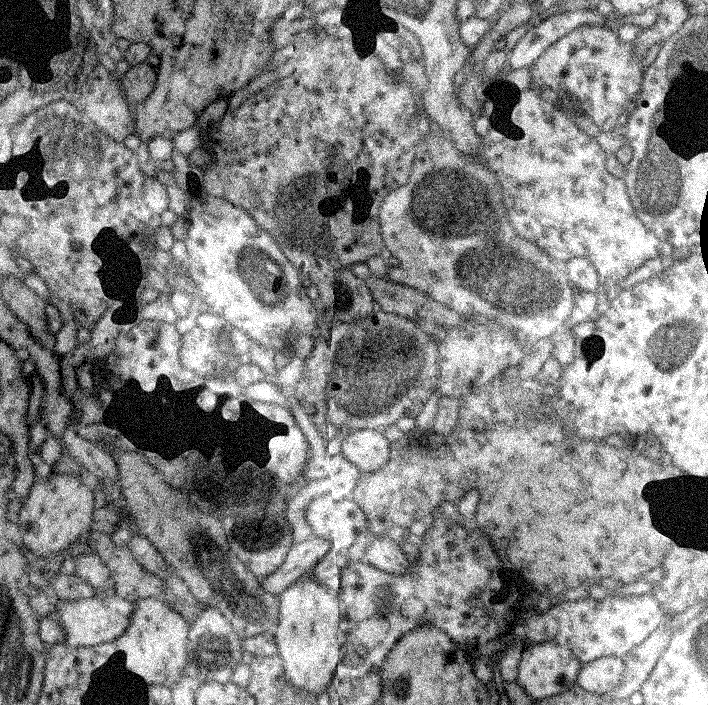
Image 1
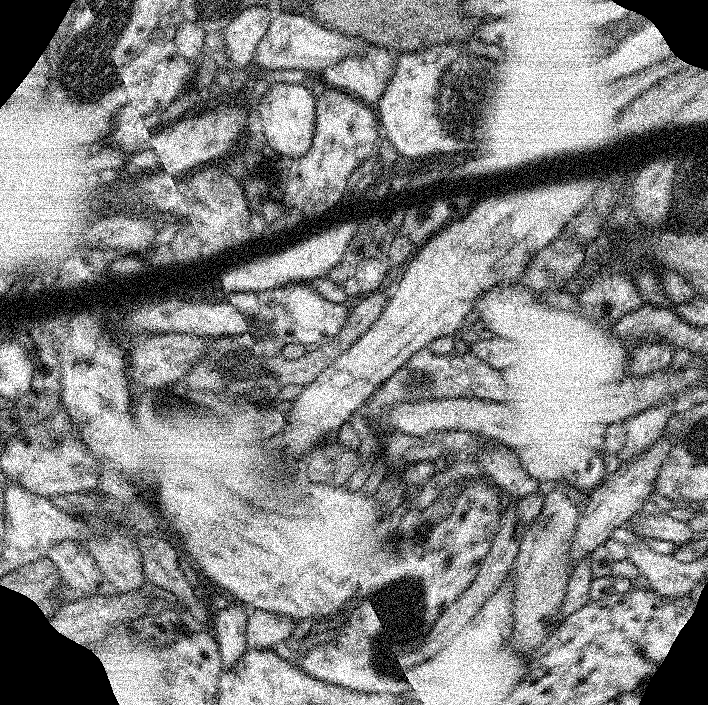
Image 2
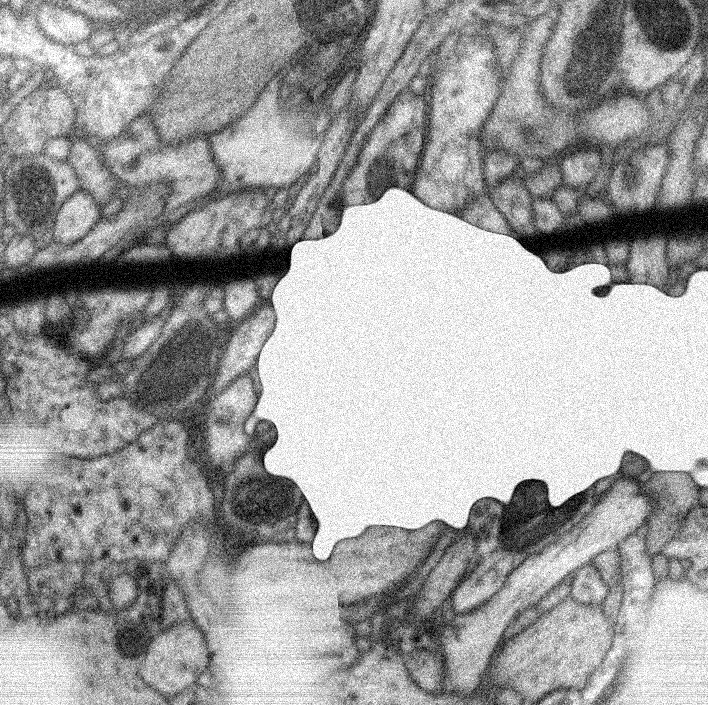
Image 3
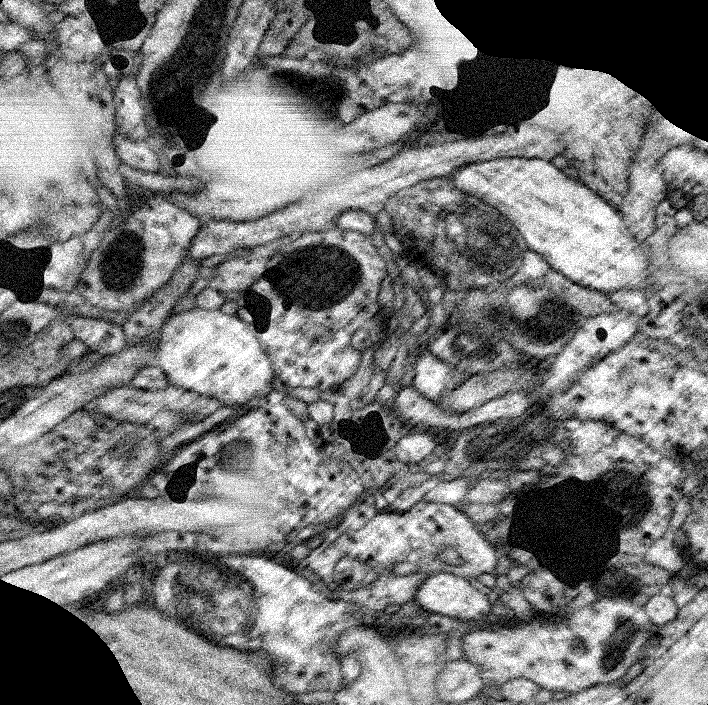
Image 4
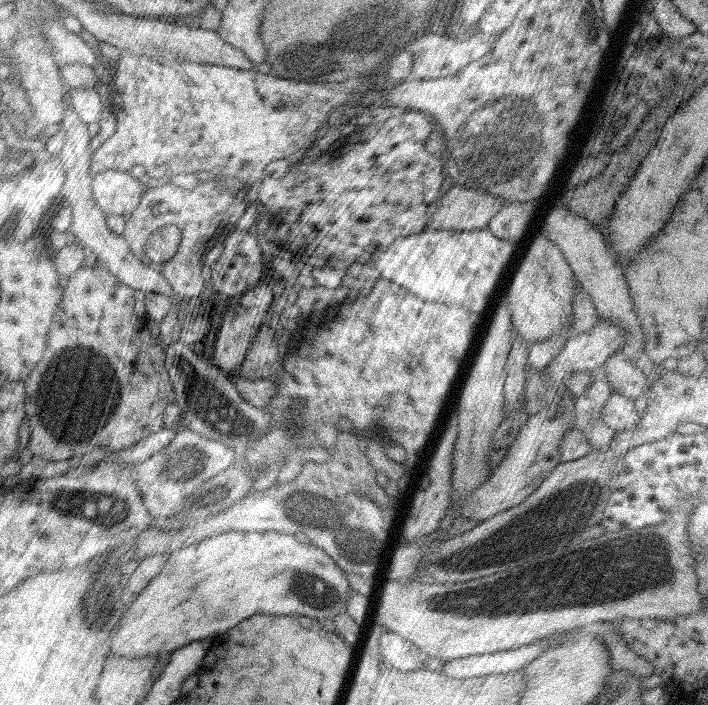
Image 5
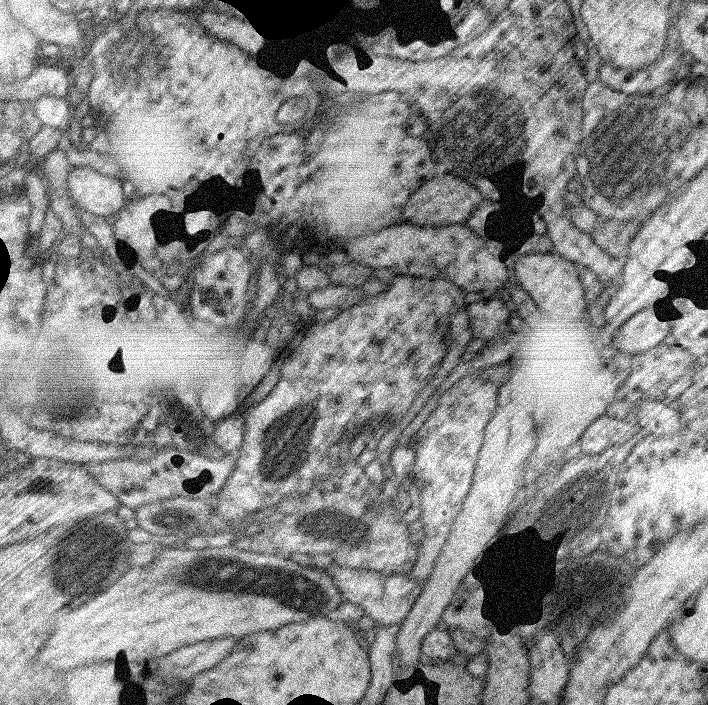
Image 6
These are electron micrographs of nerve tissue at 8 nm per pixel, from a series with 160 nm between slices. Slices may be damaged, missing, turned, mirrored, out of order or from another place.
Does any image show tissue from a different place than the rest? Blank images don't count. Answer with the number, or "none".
1

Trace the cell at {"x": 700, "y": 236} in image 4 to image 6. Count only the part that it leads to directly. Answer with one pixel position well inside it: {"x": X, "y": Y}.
{"x": 96, "y": 692}

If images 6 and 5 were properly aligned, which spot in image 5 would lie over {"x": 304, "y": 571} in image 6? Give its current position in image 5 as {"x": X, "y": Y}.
{"x": 299, "y": 556}

